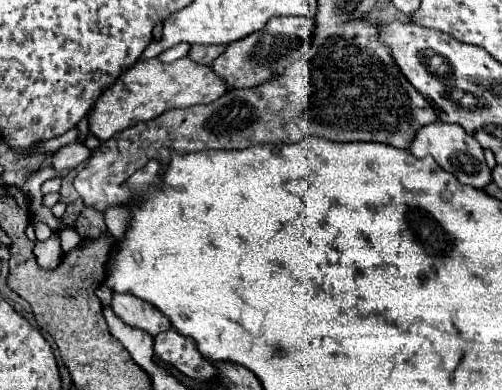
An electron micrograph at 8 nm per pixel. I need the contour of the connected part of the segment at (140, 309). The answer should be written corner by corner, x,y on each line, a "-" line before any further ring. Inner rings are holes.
115,293
111,307
117,313
117,317
123,319
127,325
139,327
151,335
171,329
171,321
159,309
151,307
151,303
143,303
141,299
135,299
135,295

